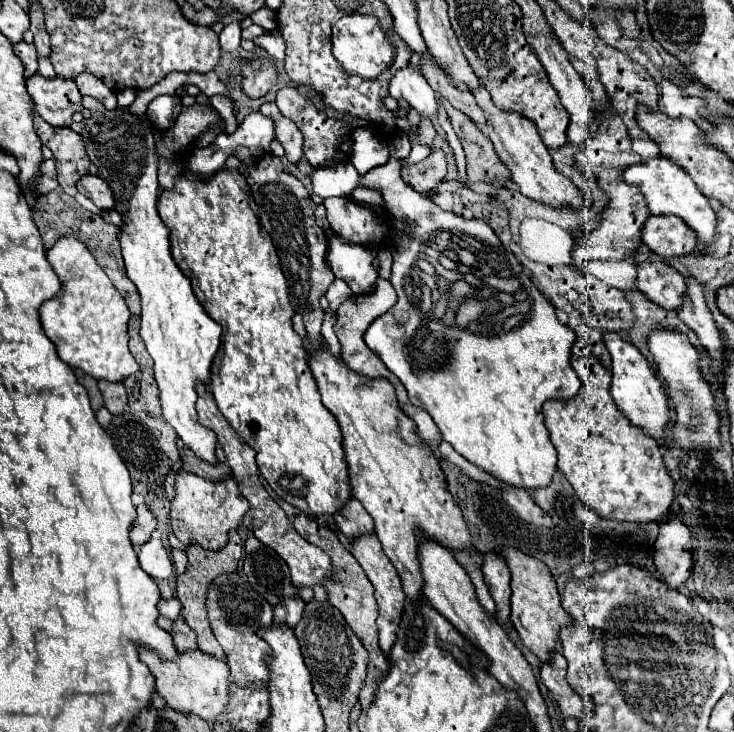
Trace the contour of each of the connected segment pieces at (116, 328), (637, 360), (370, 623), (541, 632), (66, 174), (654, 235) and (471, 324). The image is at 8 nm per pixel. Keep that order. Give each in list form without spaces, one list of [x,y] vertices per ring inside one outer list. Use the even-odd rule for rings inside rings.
[[[64,237],[46,251],[46,259],[60,277],[62,289],[56,293],[56,297],[40,305],[40,321],[46,335],[56,345],[60,359],[70,367],[82,369],[94,379],[106,379],[114,383],[136,373],[138,363],[128,351],[126,325],[130,311],[88,247],[74,237]]]
[[[606,333],[604,335],[606,347],[612,355],[612,385],[610,393],[618,405],[618,409],[630,419],[630,423],[638,429],[642,429],[644,435],[652,437],[660,447],[668,447],[670,441],[666,441],[666,425],[670,421],[670,409],[668,409],[668,397],[664,393],[664,387],[660,385],[654,369],[648,365],[644,355],[630,343],[622,341],[620,335]]]
[[[298,513],[294,517],[294,527],[296,531],[312,545],[320,547],[322,551],[326,551],[330,555],[330,561],[332,561],[332,579],[324,579],[324,589],[328,593],[328,601],[340,609],[340,613],[344,615],[346,623],[350,625],[350,629],[358,635],[358,639],[362,641],[362,645],[366,647],[368,651],[368,675],[360,687],[360,703],[362,707],[368,705],[368,701],[372,701],[372,693],[376,689],[376,685],[382,681],[382,677],[386,677],[388,673],[388,661],[384,657],[384,653],[380,651],[378,647],[378,627],[376,627],[376,619],[378,619],[378,605],[376,605],[376,599],[374,599],[374,589],[372,589],[372,583],[368,581],[366,573],[360,569],[358,561],[350,555],[350,551],[340,543],[340,539],[336,537],[334,531],[330,531],[328,527],[320,525],[318,521],[314,521],[312,517],[304,515],[304,513]]]
[[[504,549],[502,555],[508,561],[508,567],[512,573],[512,615],[510,619],[522,643],[540,659],[540,663],[546,663],[548,657],[560,649],[560,637],[558,637],[560,629],[572,627],[574,621],[564,611],[556,583],[548,567],[542,561],[536,561],[534,557],[528,557],[516,549]]]
[[[32,113],[34,121],[34,131],[40,137],[42,145],[46,145],[54,153],[56,161],[56,173],[58,173],[58,183],[68,193],[70,197],[76,197],[76,181],[88,173],[90,161],[84,151],[82,137],[68,129],[68,127],[52,127],[48,125],[40,115]]]
[[[658,215],[648,217],[642,229],[642,241],[660,257],[676,257],[688,255],[696,249],[698,235],[684,225],[680,217],[674,215]]]
[[[396,131],[390,139],[390,161],[380,169],[372,169],[372,173],[366,173],[364,177],[356,173],[352,163],[332,165],[328,169],[312,171],[314,195],[322,199],[350,195],[358,183],[380,189],[386,201],[388,219],[390,223],[394,223],[392,229],[396,229],[394,249],[392,249],[392,273],[388,281],[396,289],[398,301],[392,309],[388,309],[384,315],[372,321],[372,325],[364,333],[364,341],[382,359],[382,363],[400,379],[400,383],[408,391],[410,401],[416,407],[422,405],[422,409],[430,413],[430,417],[434,419],[434,423],[442,433],[442,439],[448,441],[462,457],[466,457],[470,463],[478,465],[486,473],[492,473],[494,477],[498,477],[500,481],[512,487],[524,487],[524,489],[546,487],[552,481],[552,475],[556,471],[556,449],[546,431],[544,415],[540,407],[548,399],[572,399],[580,391],[580,379],[576,371],[570,367],[570,349],[576,339],[574,331],[556,319],[554,305],[534,287],[530,277],[524,273],[524,267],[520,265],[520,261],[514,257],[514,253],[504,249],[504,245],[500,243],[500,239],[488,227],[486,221],[464,219],[462,215],[448,213],[440,209],[430,197],[420,195],[418,191],[414,191],[410,185],[402,181],[400,161],[404,161],[408,155],[410,155],[410,141],[404,131]],[[440,233],[450,233],[452,241],[462,241],[462,247],[458,253],[460,257],[464,257],[464,265],[468,265],[470,271],[476,273],[486,287],[490,287],[490,295],[472,295],[470,301],[464,301],[462,307],[456,307],[456,319],[438,319],[434,315],[432,301],[416,301],[416,285],[412,285],[412,279],[410,279],[412,267],[418,261],[422,241],[432,239],[428,235],[440,235]],[[420,327],[432,329],[434,335],[446,339],[450,349],[446,365],[438,369],[412,367],[408,341],[412,341],[412,337]]]

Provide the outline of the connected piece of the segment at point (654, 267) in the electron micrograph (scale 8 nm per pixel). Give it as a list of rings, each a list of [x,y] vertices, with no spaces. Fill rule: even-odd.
[[[644,261],[638,265],[636,287],[662,309],[678,311],[684,303],[684,277],[664,261]]]

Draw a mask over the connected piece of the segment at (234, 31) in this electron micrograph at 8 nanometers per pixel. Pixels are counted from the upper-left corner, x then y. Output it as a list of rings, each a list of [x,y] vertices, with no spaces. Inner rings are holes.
[[[240,23],[226,25],[219,35],[221,49],[224,51],[235,51],[240,48],[242,28]]]

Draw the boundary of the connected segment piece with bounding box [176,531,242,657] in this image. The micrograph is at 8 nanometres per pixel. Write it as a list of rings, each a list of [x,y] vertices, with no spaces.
[[[230,531],[228,533],[228,543],[220,549],[220,551],[208,551],[200,545],[188,545],[186,547],[186,553],[188,553],[188,565],[186,565],[186,571],[176,575],[176,591],[178,591],[178,601],[182,605],[182,617],[184,621],[190,625],[190,629],[196,633],[198,637],[198,649],[204,651],[204,653],[210,653],[214,657],[224,657],[224,651],[220,649],[216,637],[212,635],[212,629],[208,625],[208,615],[206,615],[206,585],[212,583],[214,577],[218,577],[220,573],[232,573],[236,571],[236,565],[238,565],[238,559],[242,555],[242,541],[240,541],[240,535],[236,531]]]

